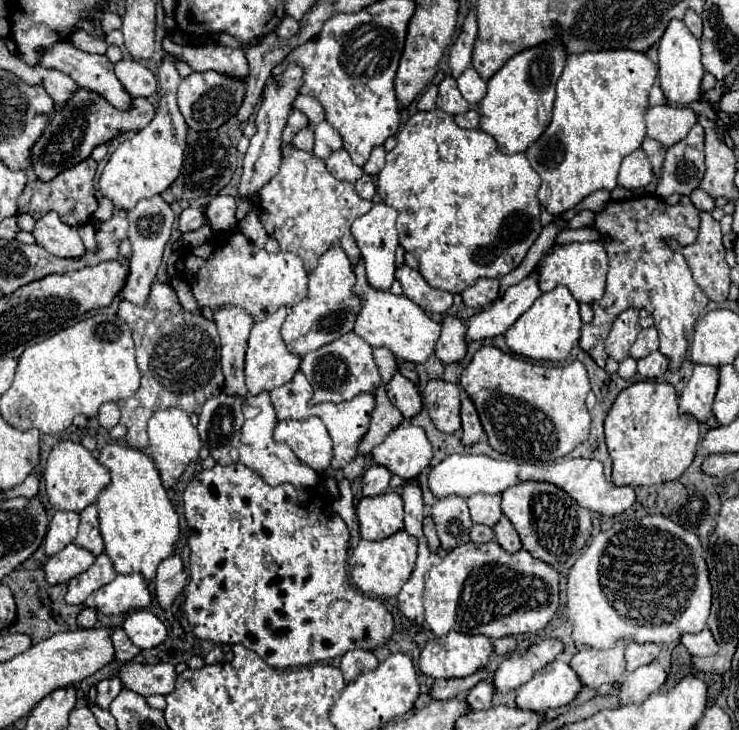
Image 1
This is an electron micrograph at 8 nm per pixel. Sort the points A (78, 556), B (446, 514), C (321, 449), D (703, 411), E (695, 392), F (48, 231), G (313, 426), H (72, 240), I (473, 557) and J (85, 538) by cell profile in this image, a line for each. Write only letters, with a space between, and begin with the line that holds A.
A
B
C G
D E
F H
I
J

